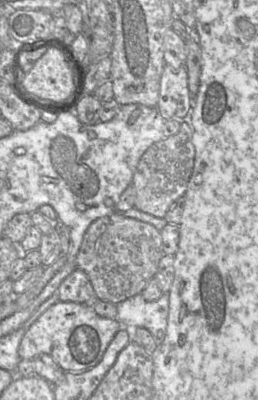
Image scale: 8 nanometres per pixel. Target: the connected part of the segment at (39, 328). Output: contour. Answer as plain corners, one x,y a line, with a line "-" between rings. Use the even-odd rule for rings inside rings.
58,301
28,328
21,339
18,354
21,359
27,360
39,354
47,354
65,372
85,371
101,361
119,329
121,323
117,319
101,317
91,306

